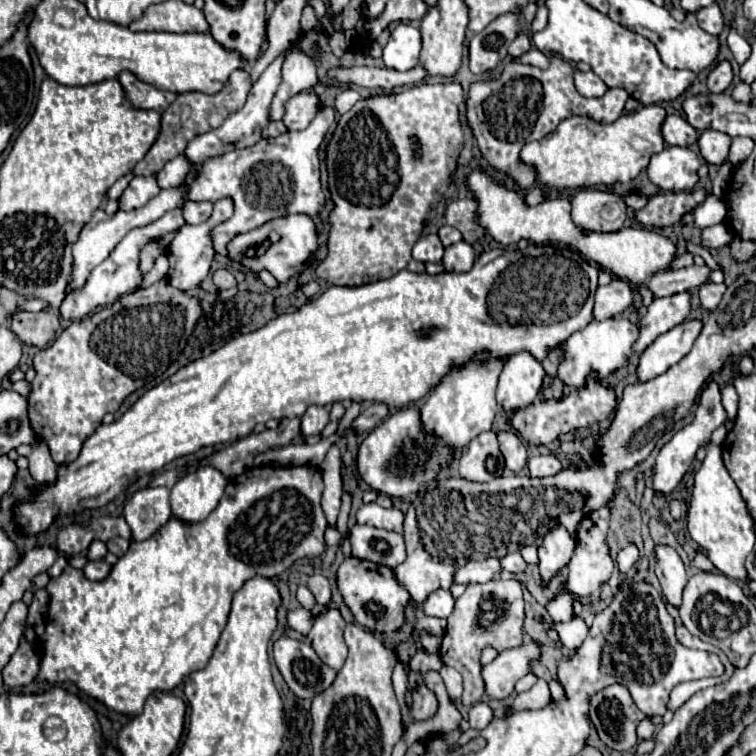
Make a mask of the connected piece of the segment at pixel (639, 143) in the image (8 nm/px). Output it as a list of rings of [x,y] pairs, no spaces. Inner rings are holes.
[[[644,105],[634,113],[620,115],[610,125],[594,123],[586,117],[568,117],[544,139],[524,145],[520,161],[534,167],[542,185],[556,191],[628,183],[646,169],[654,153],[664,149],[664,139],[658,135],[664,117],[666,111],[660,105]]]

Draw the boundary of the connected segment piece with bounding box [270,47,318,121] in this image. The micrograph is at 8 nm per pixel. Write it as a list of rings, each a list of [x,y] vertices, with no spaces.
[[[290,47],[282,63],[282,83],[274,95],[270,119],[272,121],[280,119],[280,109],[282,109],[280,105],[284,105],[284,101],[290,99],[290,95],[310,89],[316,83],[318,83],[318,75],[316,75],[314,59],[306,51],[298,47]]]

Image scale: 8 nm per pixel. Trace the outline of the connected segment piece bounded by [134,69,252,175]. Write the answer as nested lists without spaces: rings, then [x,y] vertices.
[[[236,69],[232,71],[232,75],[228,77],[228,83],[224,85],[222,91],[214,93],[214,95],[206,95],[200,91],[190,91],[190,93],[182,93],[176,97],[176,101],[162,113],[162,121],[160,121],[160,137],[156,137],[154,145],[150,147],[150,151],[144,155],[144,159],[134,167],[136,175],[156,175],[164,163],[168,163],[170,159],[182,155],[182,151],[186,149],[186,143],[194,137],[194,135],[202,135],[206,131],[212,131],[216,127],[222,125],[222,121],[226,119],[226,115],[242,109],[246,95],[252,87],[252,79],[250,73],[246,69]]]

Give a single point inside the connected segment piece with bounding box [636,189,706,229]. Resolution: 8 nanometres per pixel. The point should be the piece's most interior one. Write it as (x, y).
(665, 209)

